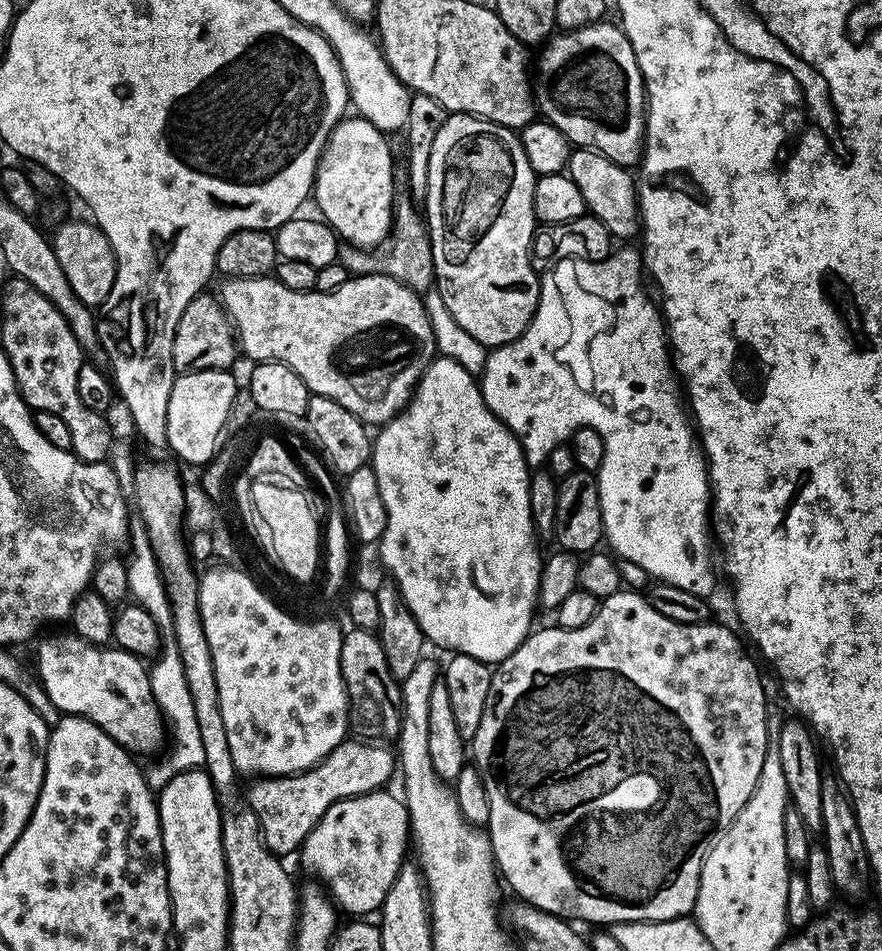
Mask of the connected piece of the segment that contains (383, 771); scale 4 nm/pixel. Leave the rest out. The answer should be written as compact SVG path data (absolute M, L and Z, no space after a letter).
M346 738L330 754L321 760L312 768L305 772L299 772L293 776L269 776L267 778L256 778L251 781L252 784L248 790L246 788L246 804L251 808L256 820L260 824L260 834L264 845L275 852L281 858L287 858L288 855L299 853L300 846L304 839L314 830L316 823L334 806L334 802L345 800L351 796L361 796L367 792L378 792L385 787L384 784L392 776L392 771L397 771L398 760L394 755L393 749L380 742L365 742L360 738Z

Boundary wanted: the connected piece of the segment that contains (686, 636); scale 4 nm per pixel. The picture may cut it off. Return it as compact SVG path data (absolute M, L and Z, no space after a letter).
M621 590L603 597L599 601L594 618L586 622L578 630L570 630L559 626L533 631L520 643L518 650L510 654L499 664L495 665L492 681L490 682L490 694L486 694L486 710L482 710L482 722L478 725L478 734L470 742L471 763L480 772L482 782L486 786L486 798L490 798L490 818L486 825L488 840L492 844L492 858L496 862L499 875L503 883L512 887L512 892L525 904L533 904L538 910L550 913L551 916L562 916L569 922L576 920L589 920L592 926L611 926L613 924L626 924L634 920L678 920L687 917L696 907L698 890L700 889L700 875L704 860L710 854L710 850L722 838L722 834L738 818L742 806L754 794L758 786L758 778L762 774L762 762L766 758L768 749L768 714L770 705L764 697L764 684L760 681L760 672L756 664L744 653L740 640L728 628L720 624L705 622L702 624L683 624L674 622L674 618L666 618L666 614L658 614L654 606L650 606L647 595L636 590Z

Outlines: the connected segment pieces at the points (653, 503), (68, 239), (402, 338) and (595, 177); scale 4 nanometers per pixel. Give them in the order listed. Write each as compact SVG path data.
M632 246L621 247L624 248L621 252L613 251L604 260L566 258L557 260L555 264L551 265L543 273L540 281L540 304L536 307L536 313L533 314L531 322L526 326L526 330L521 334L519 340L488 352L488 360L484 363L484 371L478 380L480 393L483 394L489 410L520 439L524 456L529 467L532 468L545 465L548 456L557 448L559 442L567 441L577 428L594 429L604 443L604 457L598 469L598 483L603 535L607 542L609 540L612 543L611 551L620 560L638 562L638 566L642 566L642 570L646 570L653 581L678 586L678 590L686 590L690 594L708 598L711 597L712 587L716 584L716 572L712 569L712 552L714 556L714 540L710 535L712 485L708 482L708 461L705 460L698 443L698 436L694 431L693 421L686 411L681 389L674 379L664 317L657 301L651 300L647 290L644 289L645 277L642 275L641 253L637 249L635 252L634 249L628 247Z
M68 220L58 225L50 239L54 258L58 258L58 266L62 266L62 274L66 274L70 290L74 290L74 294L82 298L84 304L98 306L106 302L116 281L116 255L101 228L85 220Z
M377 272L373 276L352 276L333 292L286 290L271 275L258 278L231 278L223 281L219 303L232 322L238 348L252 362L276 360L290 366L313 396L329 396L346 406L365 425L383 426L404 411L411 400L420 376L437 355L436 335L424 309L423 299L411 288Z
M576 148L569 151L568 166L566 174L582 190L587 211L606 230L620 242L628 242L632 235L641 231L640 222L640 201L638 199L638 184L627 167L623 164L616 164L610 158L606 158L601 152L594 152L590 148Z

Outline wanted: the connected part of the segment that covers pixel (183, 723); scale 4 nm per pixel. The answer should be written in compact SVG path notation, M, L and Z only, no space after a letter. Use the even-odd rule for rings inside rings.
M168 642L161 647L151 665L152 693L164 714L164 719L170 725L170 747L168 757L160 760L152 769L147 769L146 779L148 787L159 790L174 778L174 774L185 772L191 768L199 768L206 758L206 750L202 750L202 733L198 730L198 717L194 714L194 698L190 698L190 690L186 686L186 674L182 670L182 658L178 654L175 642ZM172 744L172 749L171 748Z

